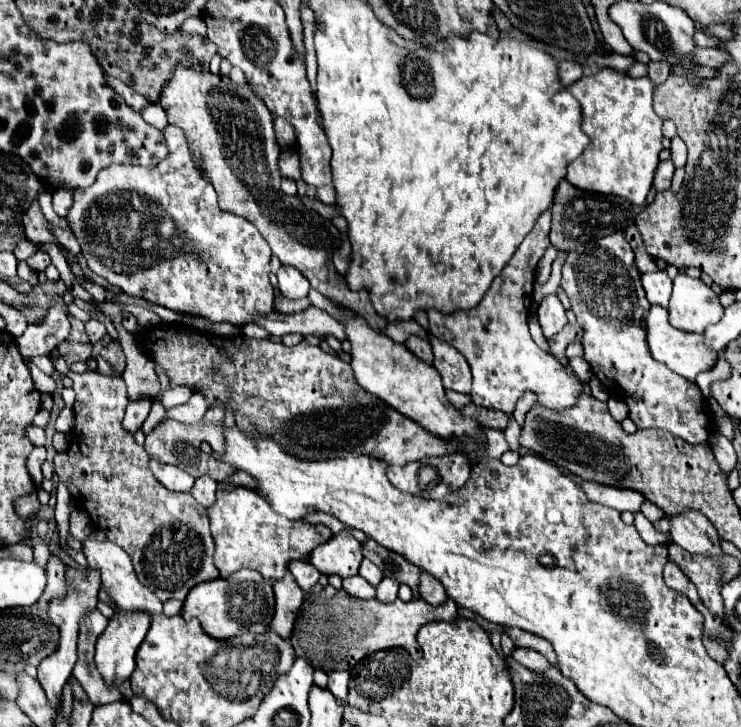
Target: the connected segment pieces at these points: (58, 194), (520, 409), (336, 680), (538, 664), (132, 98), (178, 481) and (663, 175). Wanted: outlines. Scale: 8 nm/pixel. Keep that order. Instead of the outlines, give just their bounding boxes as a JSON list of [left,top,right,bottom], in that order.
[[52,188,72,216],[513,391,536,428],[328,670,350,702],[512,648,552,672],[104,72,150,114],[150,458,194,492],[654,160,674,190]]

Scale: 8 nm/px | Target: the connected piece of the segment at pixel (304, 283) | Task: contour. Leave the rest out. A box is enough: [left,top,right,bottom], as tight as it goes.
[276,264,310,298]

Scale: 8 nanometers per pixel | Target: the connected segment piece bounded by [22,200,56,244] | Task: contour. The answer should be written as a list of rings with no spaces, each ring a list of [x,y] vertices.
[[[34,200],[34,202],[30,204],[30,208],[24,212],[22,224],[24,224],[24,232],[26,232],[28,240],[38,242],[38,244],[50,244],[50,242],[56,242],[54,234],[50,232],[48,220],[44,218],[44,214],[42,214],[42,210],[40,210],[38,200]]]

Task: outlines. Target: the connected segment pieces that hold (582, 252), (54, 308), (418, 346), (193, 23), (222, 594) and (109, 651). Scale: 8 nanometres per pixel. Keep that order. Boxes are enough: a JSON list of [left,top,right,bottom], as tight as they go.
[[560,232,710,444],[16,300,70,358],[406,336,432,364],[180,16,206,36],[182,568,274,640],[94,612,150,690]]

